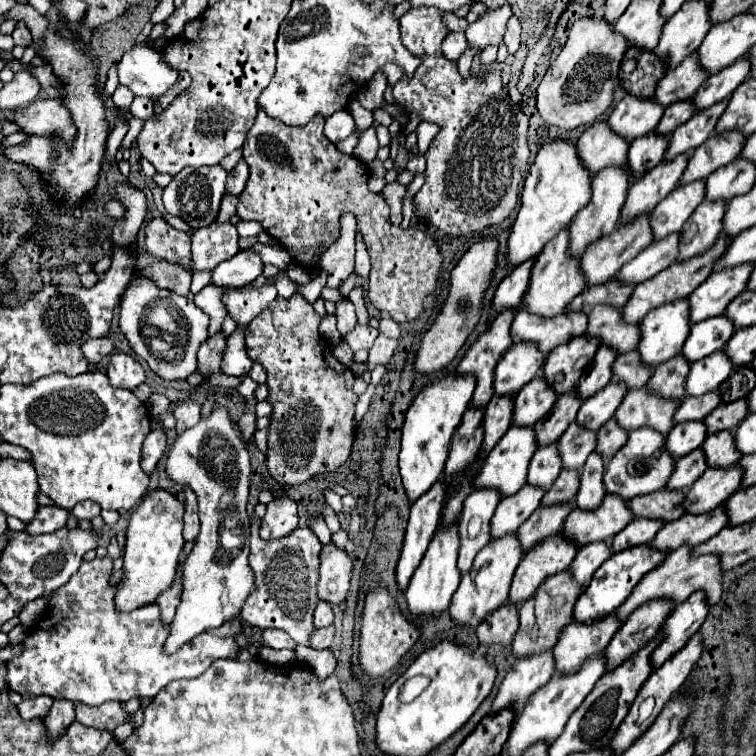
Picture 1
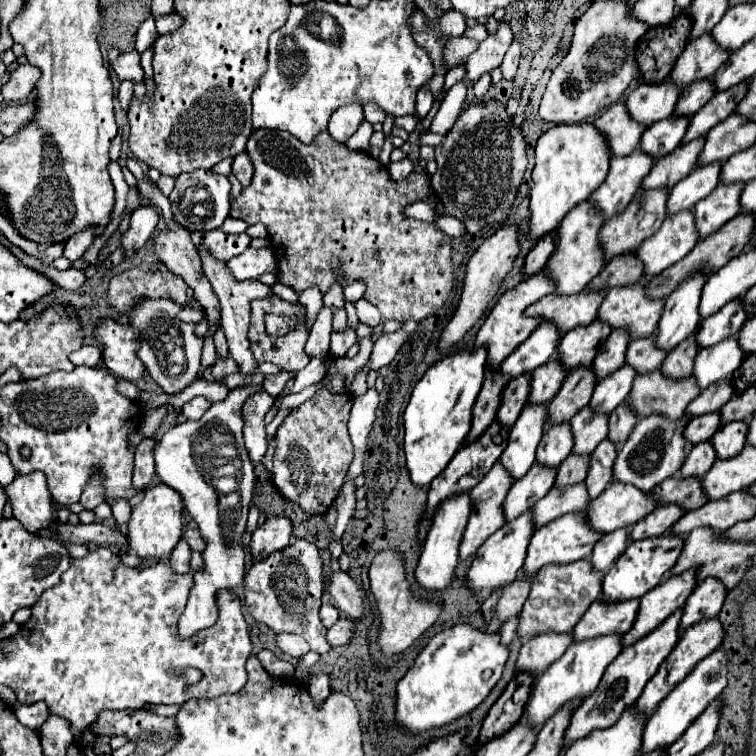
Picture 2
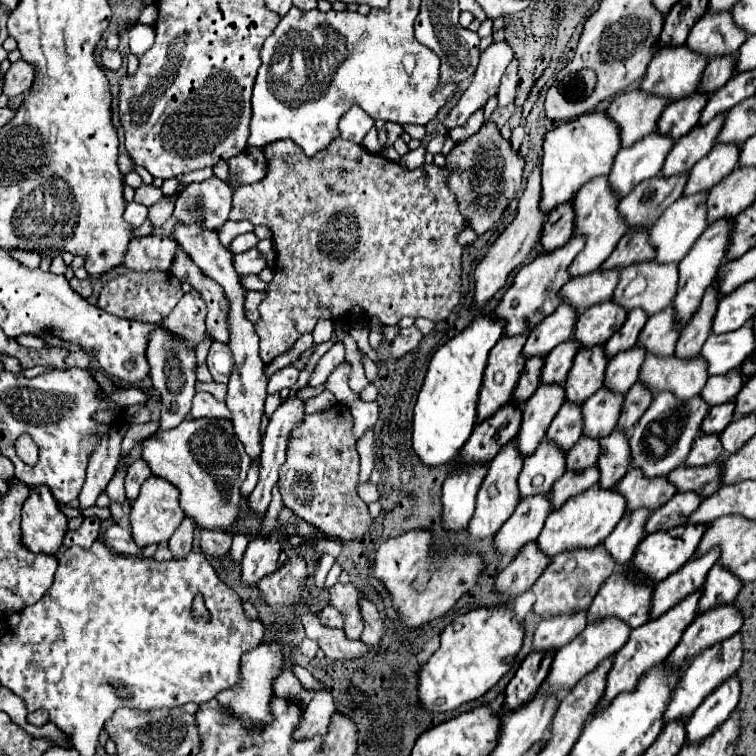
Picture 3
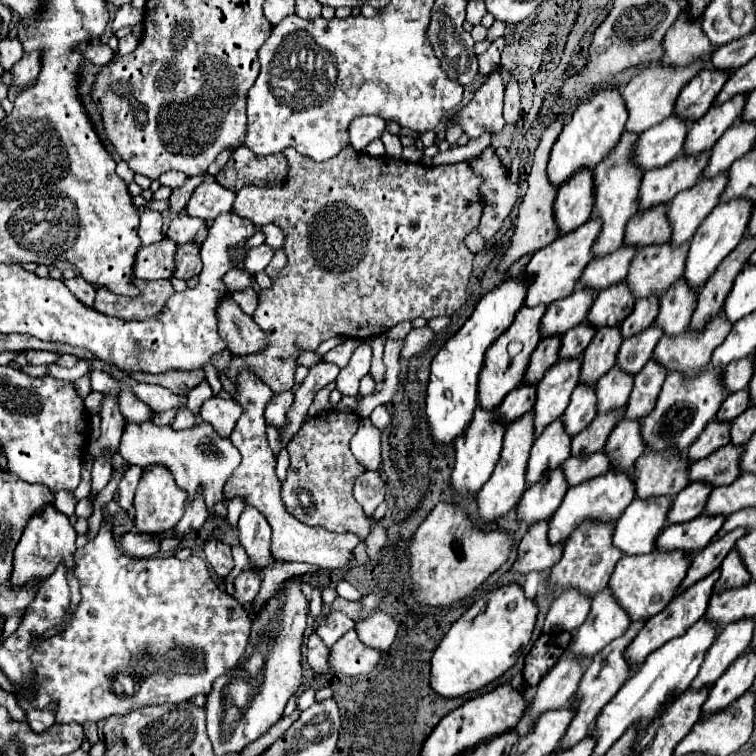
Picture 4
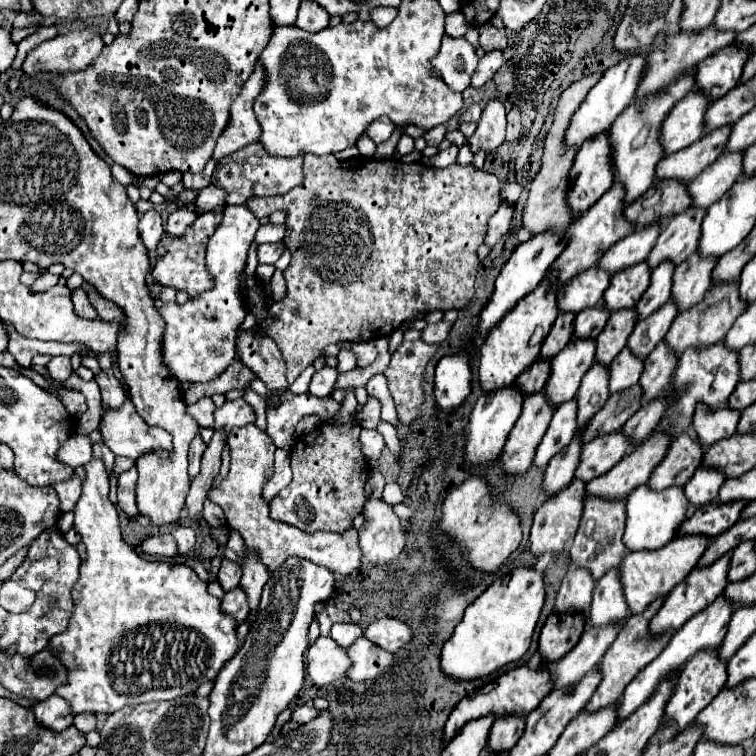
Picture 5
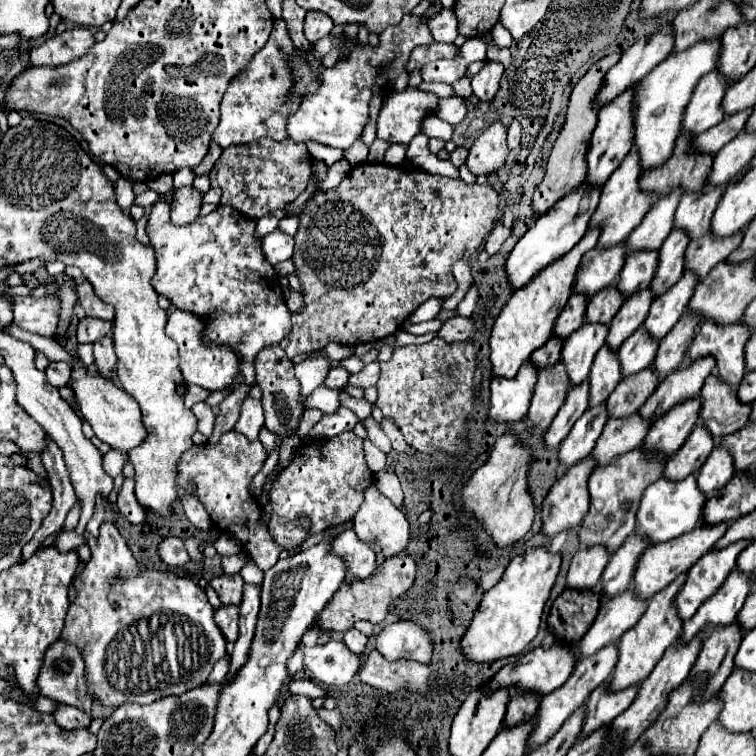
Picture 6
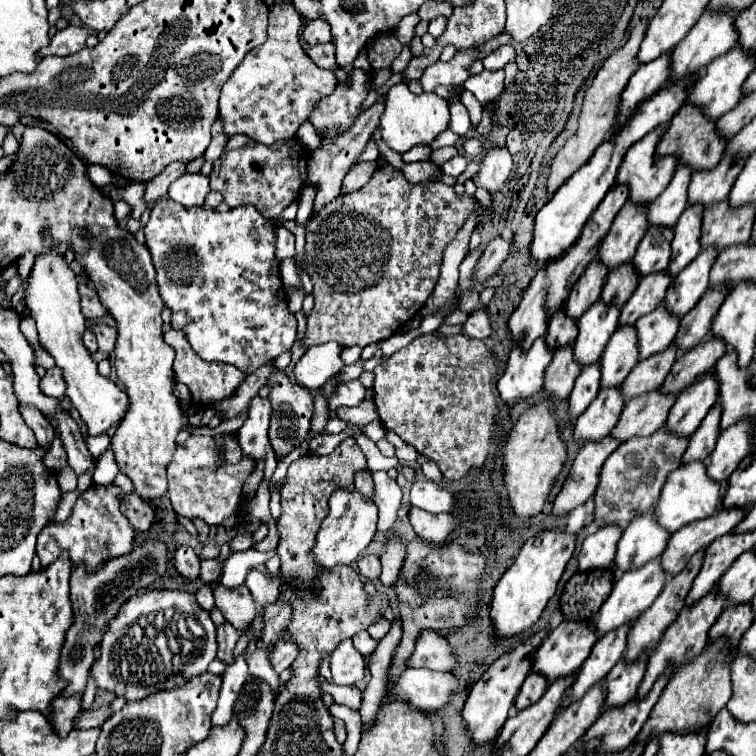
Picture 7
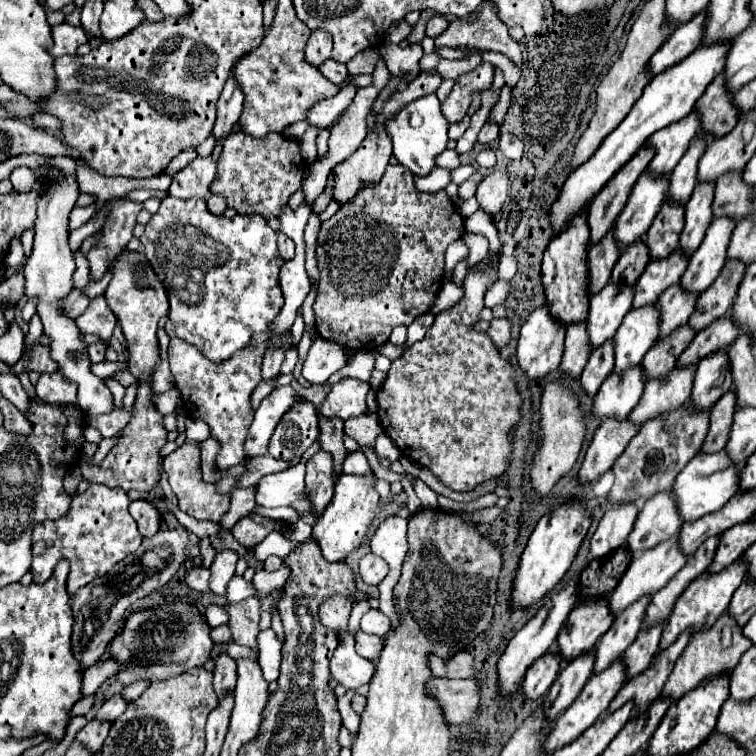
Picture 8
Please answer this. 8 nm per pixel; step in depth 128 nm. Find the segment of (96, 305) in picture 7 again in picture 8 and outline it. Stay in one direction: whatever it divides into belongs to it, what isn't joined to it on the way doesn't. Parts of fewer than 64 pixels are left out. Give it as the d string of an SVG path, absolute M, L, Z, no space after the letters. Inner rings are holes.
M72 290L72 292L60 302L60 306L64 308L64 314L66 314L68 318L78 318L80 314L84 314L84 310L88 308L88 304L90 304L90 300L88 300L80 290Z

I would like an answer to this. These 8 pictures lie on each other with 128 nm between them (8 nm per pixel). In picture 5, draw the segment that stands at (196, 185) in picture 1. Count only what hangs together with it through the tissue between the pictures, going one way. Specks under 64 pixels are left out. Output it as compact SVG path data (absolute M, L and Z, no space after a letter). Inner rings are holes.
M206 186L200 190L198 198L196 198L196 206L202 210L202 212L210 212L214 210L216 206L224 206L224 190L222 188L216 188L216 186Z

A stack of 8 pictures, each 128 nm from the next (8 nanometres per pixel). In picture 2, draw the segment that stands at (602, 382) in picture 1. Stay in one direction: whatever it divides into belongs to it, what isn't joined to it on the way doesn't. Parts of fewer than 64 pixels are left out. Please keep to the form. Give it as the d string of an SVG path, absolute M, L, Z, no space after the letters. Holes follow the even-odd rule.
M618 328L608 336L608 340L602 344L596 360L592 362L598 378L612 374L614 368L620 368L624 364L628 342L630 342L630 336L628 336L628 330L624 330L624 328Z

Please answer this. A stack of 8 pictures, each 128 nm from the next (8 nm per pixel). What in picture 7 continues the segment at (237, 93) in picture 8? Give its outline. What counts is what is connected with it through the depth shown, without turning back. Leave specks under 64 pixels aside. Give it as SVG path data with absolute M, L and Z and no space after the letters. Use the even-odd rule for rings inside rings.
M218 116L216 122L214 122L214 126L212 126L212 142L210 142L208 150L204 152L206 160L210 160L210 162L218 160L220 154L222 154L222 150L224 150L224 146L226 146L226 140L228 140L228 136L224 134L224 126L222 126L222 120Z

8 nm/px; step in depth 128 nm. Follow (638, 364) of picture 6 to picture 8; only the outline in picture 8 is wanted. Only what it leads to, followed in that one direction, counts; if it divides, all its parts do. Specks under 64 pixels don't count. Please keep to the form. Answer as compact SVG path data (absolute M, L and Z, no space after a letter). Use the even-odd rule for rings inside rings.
M672 284L670 288L666 288L662 292L662 296L658 298L658 306L660 306L660 338L668 336L668 332L672 332L672 328L678 328L680 324L686 324L688 318L692 316L694 308L696 308L696 294L686 292L680 284Z

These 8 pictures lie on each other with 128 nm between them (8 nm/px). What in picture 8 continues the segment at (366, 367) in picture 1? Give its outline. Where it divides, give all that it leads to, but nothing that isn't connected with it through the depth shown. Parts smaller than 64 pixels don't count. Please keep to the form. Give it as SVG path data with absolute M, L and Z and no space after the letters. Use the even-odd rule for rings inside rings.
M494 318L490 322L488 336L494 340L494 344L498 348L504 348L510 342L510 328L512 328L512 322L510 320L506 320L506 318Z

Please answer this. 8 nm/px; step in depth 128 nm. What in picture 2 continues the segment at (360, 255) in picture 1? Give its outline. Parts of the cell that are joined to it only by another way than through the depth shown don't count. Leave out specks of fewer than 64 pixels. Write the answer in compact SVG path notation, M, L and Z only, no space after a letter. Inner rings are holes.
M352 282L350 286L346 286L344 288L344 296L346 296L346 300L348 302L358 302L360 298L362 298L362 294L364 294L364 290L366 290L366 286L364 286L364 282Z

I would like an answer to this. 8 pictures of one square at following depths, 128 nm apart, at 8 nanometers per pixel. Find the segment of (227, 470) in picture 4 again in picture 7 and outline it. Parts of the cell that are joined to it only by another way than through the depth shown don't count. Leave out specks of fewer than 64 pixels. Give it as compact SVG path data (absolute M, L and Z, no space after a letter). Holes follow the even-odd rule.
M58 246L48 248L48 252L42 252L36 256L36 262L30 270L30 276L26 280L26 306L30 308L30 316L36 320L38 326L38 336L40 336L40 346L56 360L56 366L62 370L62 378L68 384L66 396L72 400L74 408L80 412L82 420L88 424L88 434L90 436L98 436L102 432L108 432L110 426L116 426L120 422L120 418L126 414L128 410L128 396L110 380L98 374L96 370L96 362L92 360L92 354L86 350L82 336L86 330L86 318L80 312L80 298L78 298L78 280L76 274L72 272L72 268L68 266L66 258L58 252Z

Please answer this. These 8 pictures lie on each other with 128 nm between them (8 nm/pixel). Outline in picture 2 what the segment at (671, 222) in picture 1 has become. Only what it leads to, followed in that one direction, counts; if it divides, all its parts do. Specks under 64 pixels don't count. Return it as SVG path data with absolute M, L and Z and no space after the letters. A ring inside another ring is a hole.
M712 162L704 166L696 166L684 180L680 180L668 200L668 214L676 214L686 208L694 208L698 200L706 198L720 182L722 162Z

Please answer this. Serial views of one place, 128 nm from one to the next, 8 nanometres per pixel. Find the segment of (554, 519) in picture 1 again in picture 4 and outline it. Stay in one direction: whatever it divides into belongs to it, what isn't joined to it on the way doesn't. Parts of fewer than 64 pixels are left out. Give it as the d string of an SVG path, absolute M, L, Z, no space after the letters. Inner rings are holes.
M604 450L594 454L582 454L582 456L570 456L564 464L564 474L570 486L576 486L580 482L586 482L594 476L600 476L612 468L612 462Z

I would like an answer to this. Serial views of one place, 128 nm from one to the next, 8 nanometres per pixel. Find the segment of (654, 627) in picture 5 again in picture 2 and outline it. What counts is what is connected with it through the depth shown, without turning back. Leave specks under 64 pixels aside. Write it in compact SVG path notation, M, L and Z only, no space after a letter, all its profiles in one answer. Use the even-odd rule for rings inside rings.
M682 608L676 610L674 614L670 614L664 620L664 624L660 624L648 636L644 636L638 642L626 646L620 652L620 656L616 656L616 660L612 660L612 664L606 668L596 692L592 696L588 696L582 702L582 706L574 712L574 716L570 720L570 726L568 726L568 732L566 732L566 742L574 742L574 740L578 740L582 736L588 736L596 728L612 726L620 718L620 714L638 700L638 696L642 694L646 682L656 674L658 666L666 660L666 656L676 646L676 642L680 638L680 632L678 632L680 618L682 618Z

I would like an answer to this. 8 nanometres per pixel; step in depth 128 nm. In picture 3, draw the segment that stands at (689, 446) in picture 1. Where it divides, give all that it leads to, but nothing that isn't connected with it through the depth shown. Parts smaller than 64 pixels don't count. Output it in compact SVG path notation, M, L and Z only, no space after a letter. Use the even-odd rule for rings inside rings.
M734 402L712 406L710 408L710 414L702 422L702 432L720 434L732 422L732 418L734 418L734 406L736 406Z

